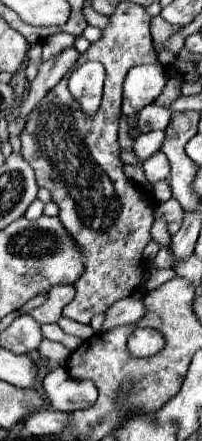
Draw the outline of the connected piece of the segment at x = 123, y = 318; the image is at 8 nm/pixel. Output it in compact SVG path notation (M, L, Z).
M119 299L105 311L105 323L103 333L115 329L117 325L133 325L143 317L143 303L141 299Z

